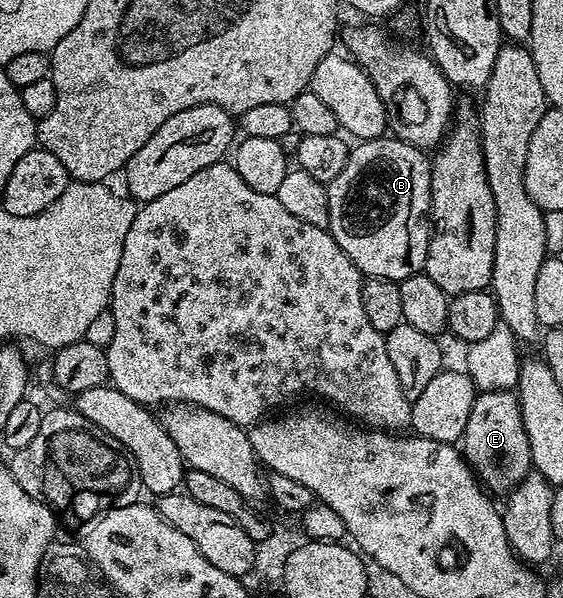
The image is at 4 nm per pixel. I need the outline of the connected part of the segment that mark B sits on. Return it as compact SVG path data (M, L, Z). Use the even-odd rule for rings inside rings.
M395 135L375 137L373 141L360 141L357 146L357 149L355 146L349 152L346 159L346 167L342 167L342 172L338 175L338 179L334 179L327 186L328 206L330 207L330 219L328 220L327 230L338 243L338 247L342 247L342 251L346 251L346 255L358 266L361 274L390 279L391 281L404 281L410 275L421 272L426 263L428 241L432 237L432 226L430 224L430 214L432 212L432 166L429 158L421 150L417 149L415 145L407 145L405 141L401 141Z

